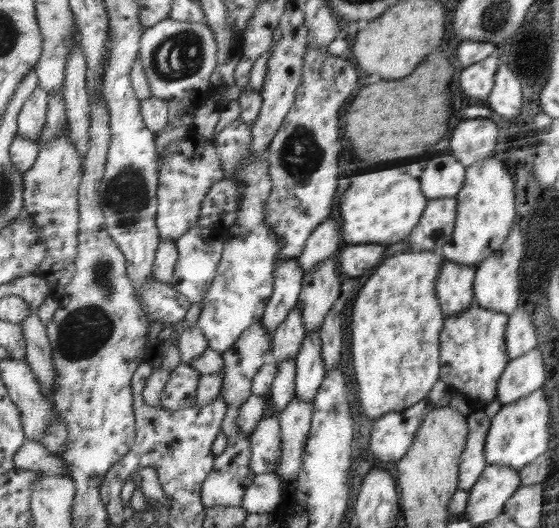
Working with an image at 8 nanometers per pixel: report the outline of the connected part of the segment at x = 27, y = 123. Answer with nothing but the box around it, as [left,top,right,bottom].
[19,85,51,142]

